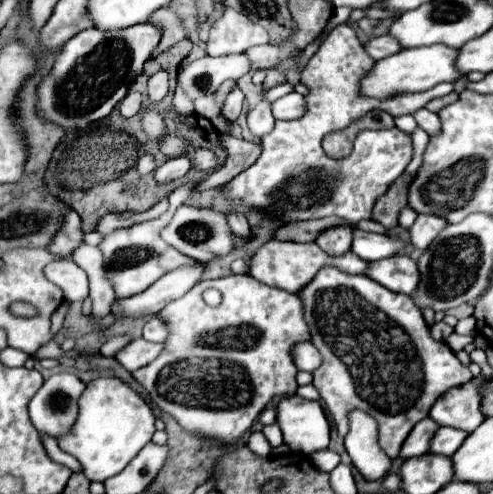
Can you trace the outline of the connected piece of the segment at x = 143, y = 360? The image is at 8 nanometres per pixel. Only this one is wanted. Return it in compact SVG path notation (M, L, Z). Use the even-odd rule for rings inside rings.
M135 339L125 349L115 353L115 361L121 363L129 373L133 373L145 367L147 363L151 363L159 355L161 347L163 347L161 343L149 343L145 339Z

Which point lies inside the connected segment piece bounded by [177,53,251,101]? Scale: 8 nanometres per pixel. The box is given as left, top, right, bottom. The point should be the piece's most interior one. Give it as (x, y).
(200, 77)

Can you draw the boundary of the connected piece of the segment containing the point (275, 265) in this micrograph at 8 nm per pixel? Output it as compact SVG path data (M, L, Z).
M271 239L261 249L257 249L253 253L253 257L249 259L249 275L255 277L257 281L265 283L265 285L279 287L279 289L285 289L289 293L297 293L301 287L305 287L315 277L315 273L323 265L337 265L347 273L365 273L367 267L369 267L367 261L359 259L353 253L331 257L323 249L319 249L317 243L291 243L291 241L275 241L275 239Z

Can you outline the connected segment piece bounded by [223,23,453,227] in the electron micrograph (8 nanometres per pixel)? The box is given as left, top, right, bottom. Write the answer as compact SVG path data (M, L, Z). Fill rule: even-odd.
M337 25L321 43L321 47L317 49L317 53L309 59L305 71L301 73L301 83L309 89L309 95L305 95L305 103L307 103L307 111L303 117L295 119L295 121L275 121L275 129L265 135L261 139L263 151L261 157L243 173L239 173L229 185L227 185L227 193L223 193L223 199L231 201L231 199L241 199L245 205L253 205L259 209L265 209L267 213L271 213L273 217L281 217L285 223L293 223L293 221L305 221L305 219L321 219L321 217L341 217L347 223L351 223L353 227L359 225L359 221L363 219L371 219L371 211L375 201L389 189L389 183L395 183L401 173L405 171L405 167L409 165L411 157L413 157L413 145L411 145L411 135L393 127L393 129L381 129L381 131L361 131L355 139L355 149L347 159L335 161L331 157L327 157L321 149L321 139L325 137L325 133L329 133L329 121L333 121L333 129L339 129L341 125L337 121L341 121L341 103L347 105L355 105L353 111L349 111L345 119L357 119L365 113L369 113L371 109L383 109L387 113L393 113L393 117L403 115L403 113L415 113L417 109L425 107L427 101L435 99L435 97L443 97L447 93L453 91L453 83L439 83L429 91L423 93L409 93L403 97L393 97L393 99L365 99L359 93L361 77L371 70L373 67L373 59L363 51L363 45L359 43L355 31L349 25Z

